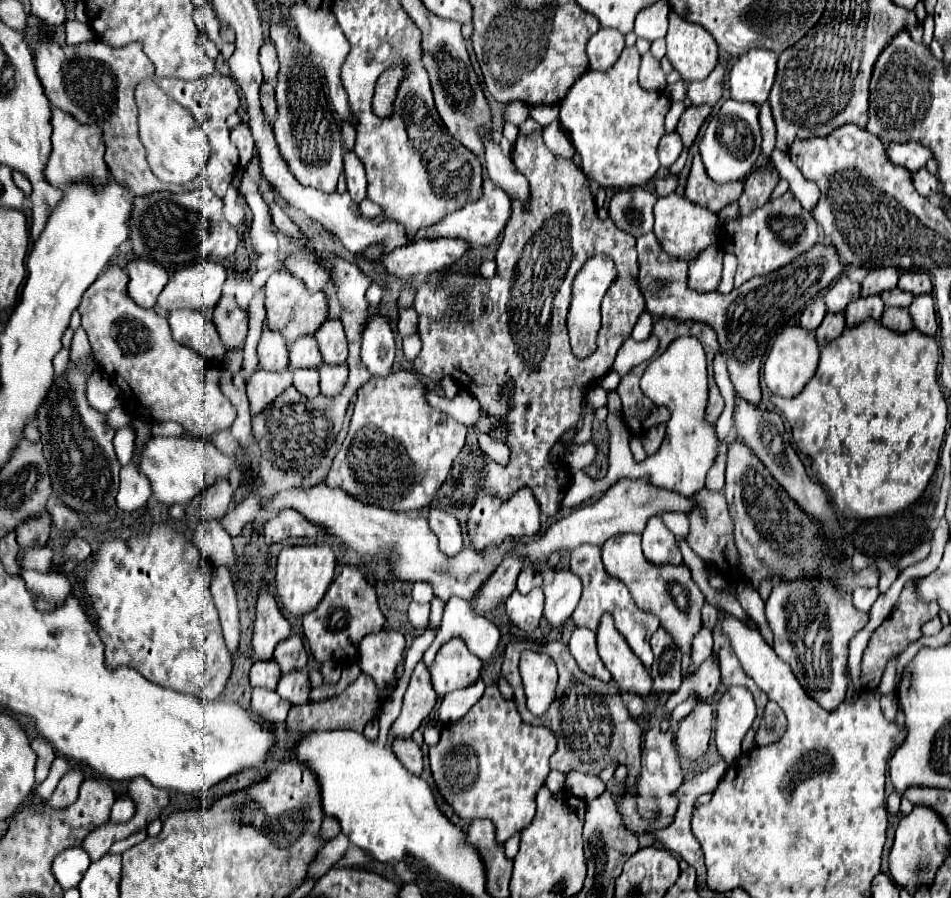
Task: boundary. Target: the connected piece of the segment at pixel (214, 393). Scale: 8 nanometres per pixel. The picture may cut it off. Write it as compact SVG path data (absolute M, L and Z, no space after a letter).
M109 265L107 271L85 291L83 301L79 305L81 313L81 325L87 331L91 349L105 373L117 381L117 385L123 391L123 403L127 409L133 409L135 413L149 417L149 419L171 419L183 425L187 437L199 437L203 441L209 441L211 435L219 431L229 431L235 421L235 407L231 401L223 395L219 385L221 371L217 367L209 367L209 379L207 375L207 361L193 353L193 349L179 345L171 337L171 329L165 317L157 315L155 309L139 307L129 295L127 295L127 281L129 277L121 271L117 265Z

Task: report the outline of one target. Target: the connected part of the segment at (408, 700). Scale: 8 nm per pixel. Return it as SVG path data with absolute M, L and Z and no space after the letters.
M419 661L413 669L411 683L405 693L403 709L399 719L391 727L391 737L411 737L411 733L423 723L423 719L433 711L437 703L437 695L433 693L433 685L429 685L429 673L423 661Z

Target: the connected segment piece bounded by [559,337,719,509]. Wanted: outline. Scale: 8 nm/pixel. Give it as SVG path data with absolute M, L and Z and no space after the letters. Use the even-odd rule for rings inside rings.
M679 337L675 339L667 351L653 359L647 371L641 377L641 391L653 399L657 405L665 405L671 411L671 419L667 423L667 435L661 449L642 462L632 462L632 452L628 446L629 436L623 420L619 420L617 412L621 409L621 400L616 390L608 391L607 428L610 433L607 477L594 481L583 470L571 475L569 489L559 505L559 509L571 509L581 501L589 499L591 495L605 492L611 483L621 477L637 479L649 477L655 481L657 487L677 491L679 495L691 497L705 487L705 475L715 463L717 457L717 435L715 427L709 427L705 421L705 405L707 405L707 363L705 351L697 337ZM673 379L673 381L671 381Z

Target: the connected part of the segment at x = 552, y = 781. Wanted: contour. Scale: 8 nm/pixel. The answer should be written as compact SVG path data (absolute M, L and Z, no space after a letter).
M551 771L549 777L547 777L547 781L545 781L545 785L549 787L551 793L559 793L565 787L565 775L559 773L559 771Z

